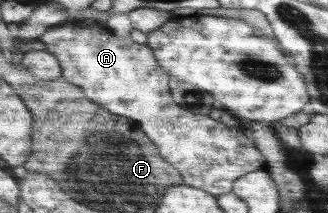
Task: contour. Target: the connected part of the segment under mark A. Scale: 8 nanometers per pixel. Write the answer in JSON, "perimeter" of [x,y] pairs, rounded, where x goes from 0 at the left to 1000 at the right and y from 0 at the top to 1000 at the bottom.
{"perimeter":[[[232,103],[168,117],[168,127],[143,131],[134,155],[137,164],[122,174],[119,211],[110,221],[137,221],[149,249],[174,268],[198,385],[247,408],[253,437],[277,474],[314,493],[326,521],[424,573],[427,615],[473,671],[488,732],[546,798],[558,864],[671,920],[707,897],[716,840],[799,793],[808,775],[805,728],[768,676],[765,648],[747,638],[741,610],[692,596],[634,540],[591,535],[527,474],[512,413],[518,357],[473,296],[466,235],[454,230],[448,207],[405,197],[399,169],[369,183],[320,122],[265,127],[244,122]]]}

